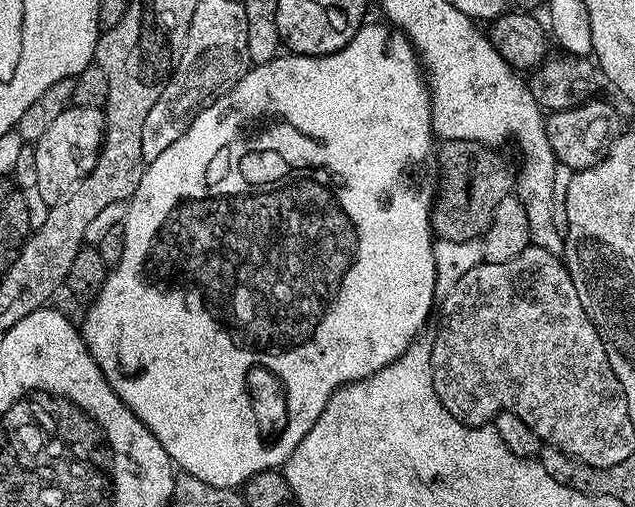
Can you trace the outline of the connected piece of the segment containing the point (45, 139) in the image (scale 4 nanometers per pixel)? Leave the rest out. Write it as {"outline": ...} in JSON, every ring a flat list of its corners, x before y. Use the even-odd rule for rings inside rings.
{"outline":[[74,105,60,113,39,140,33,144,37,159,37,185,45,201,54,205,60,203,93,169,103,148,103,129,107,126,107,116,97,108,77,107]]}

